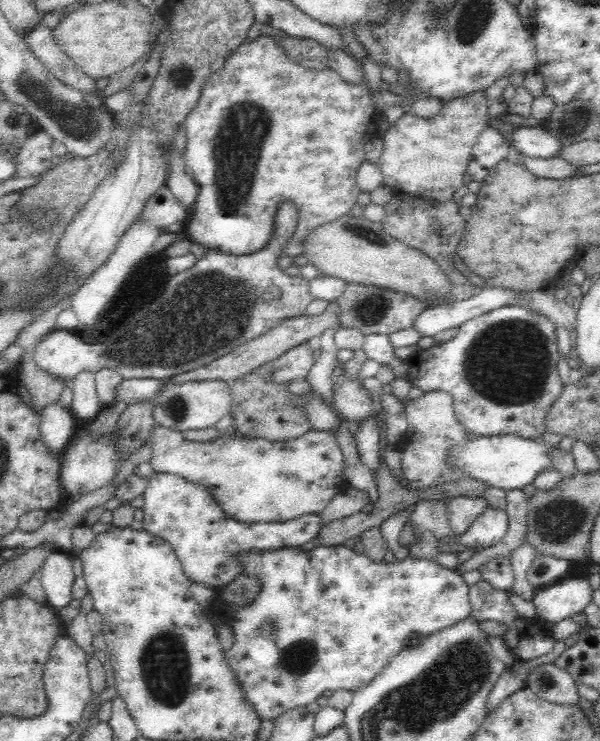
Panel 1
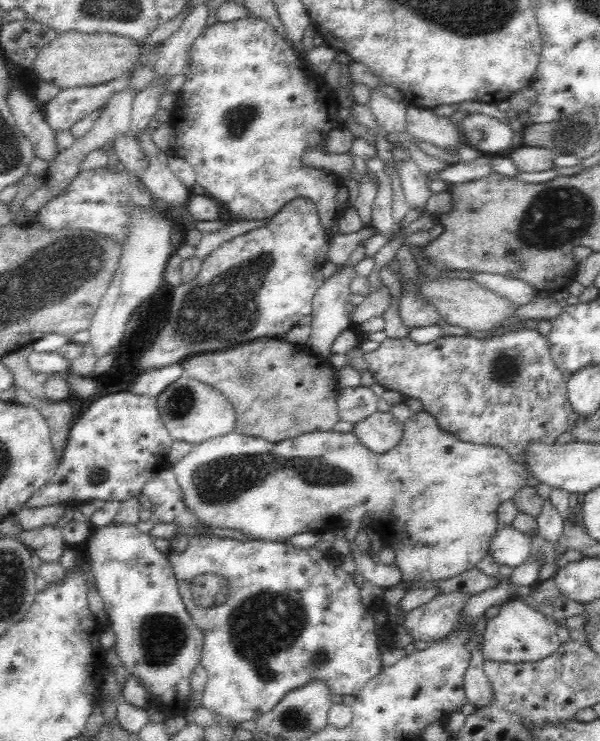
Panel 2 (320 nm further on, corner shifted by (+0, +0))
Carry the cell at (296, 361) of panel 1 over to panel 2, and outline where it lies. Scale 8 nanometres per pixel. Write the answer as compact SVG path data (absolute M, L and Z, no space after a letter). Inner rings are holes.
M356 264L346 268L343 268L342 265L338 265L336 272L329 278L324 279L323 282L320 283L319 288L316 289L313 298L313 311L309 318L309 320L311 320L311 334L305 344L306 349L312 354L328 358L334 338L336 338L342 330L353 328L354 325L346 313L346 304L351 295L350 284L352 284L354 278L358 278Z

